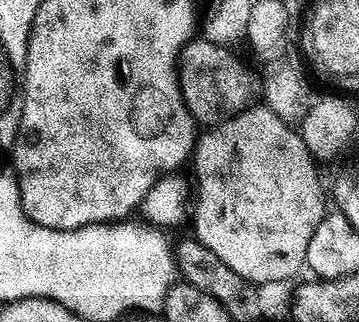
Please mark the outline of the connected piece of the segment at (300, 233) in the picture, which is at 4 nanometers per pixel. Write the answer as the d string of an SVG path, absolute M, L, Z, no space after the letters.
M256 105L245 106L197 137L190 159L194 179L191 233L248 282L284 282L305 269L306 248L326 213L326 186L324 190L316 171L318 162L303 142L301 131L280 119L268 105Z

